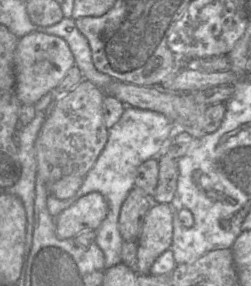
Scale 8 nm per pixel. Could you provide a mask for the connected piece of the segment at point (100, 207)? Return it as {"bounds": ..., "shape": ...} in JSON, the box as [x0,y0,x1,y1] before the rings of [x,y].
{"bounds":[55,193,108,239],"shape":[[[89,193],[55,217],[56,235],[59,239],[73,239],[84,231],[97,230],[108,211],[102,194]]]}

